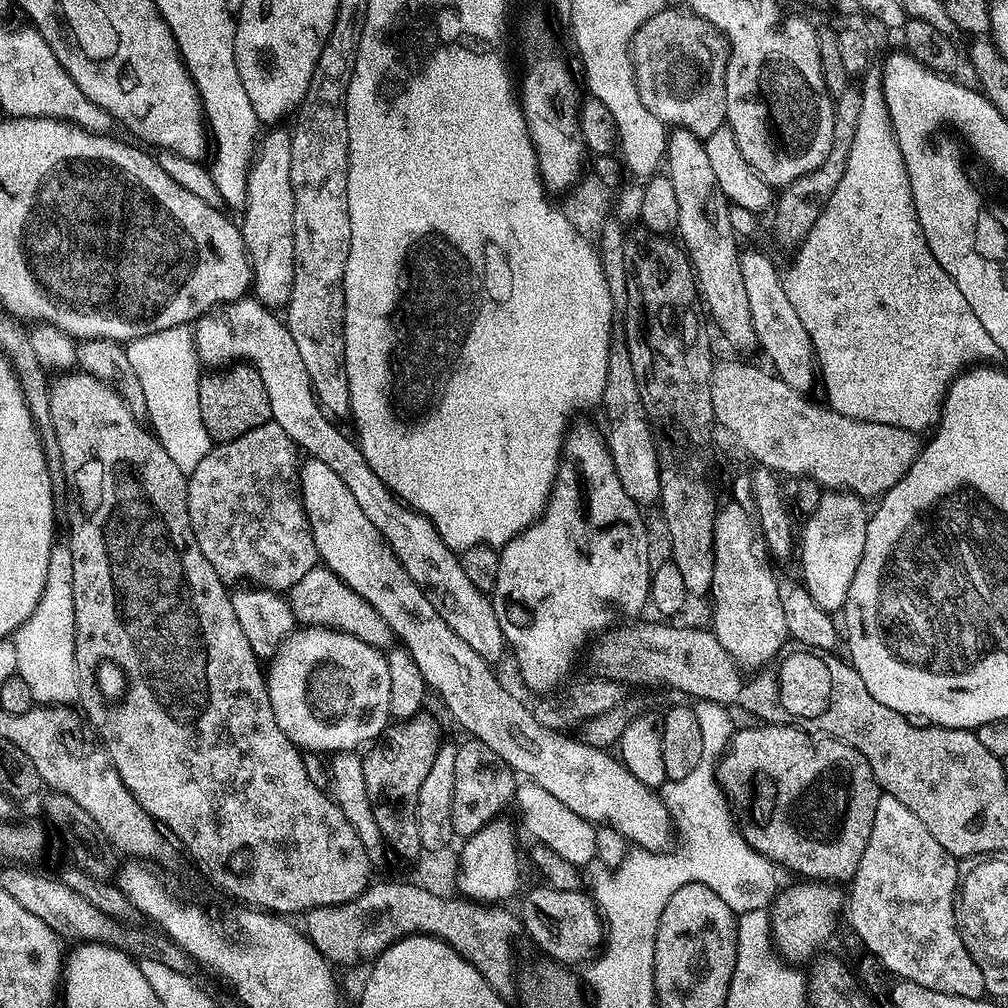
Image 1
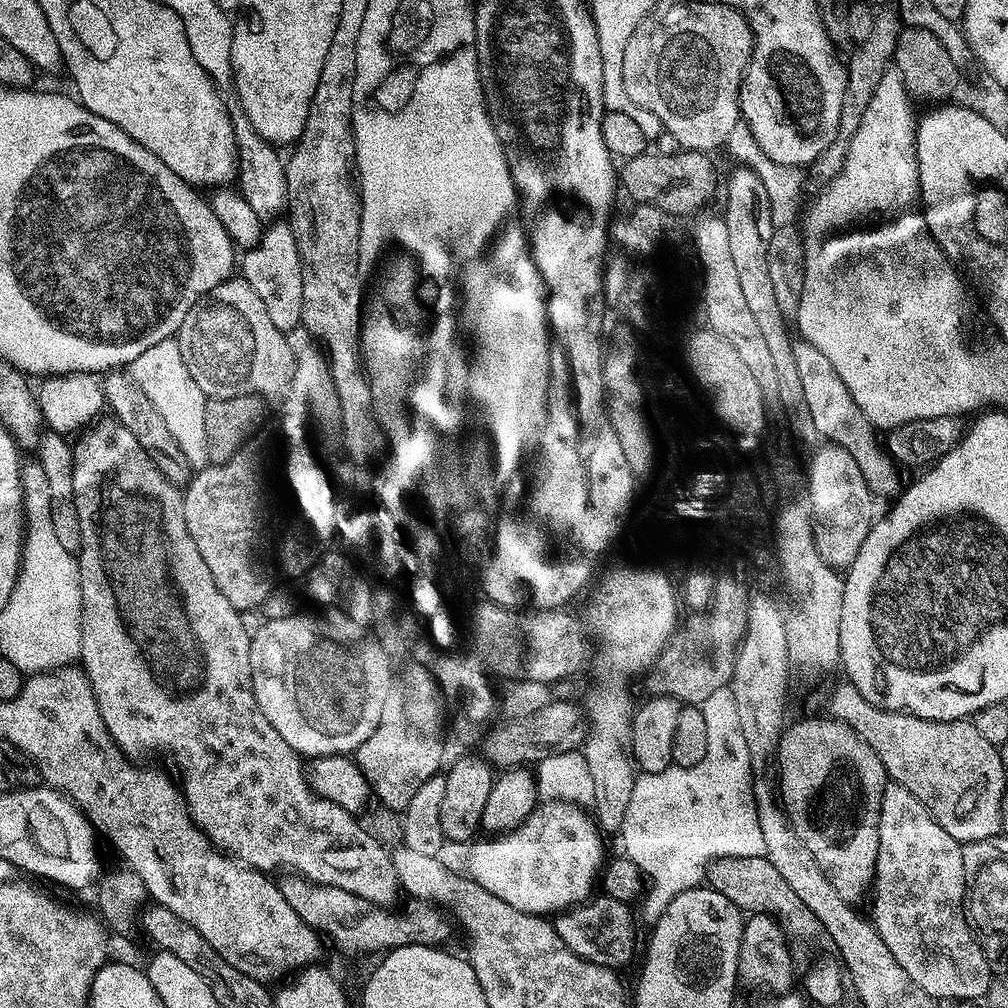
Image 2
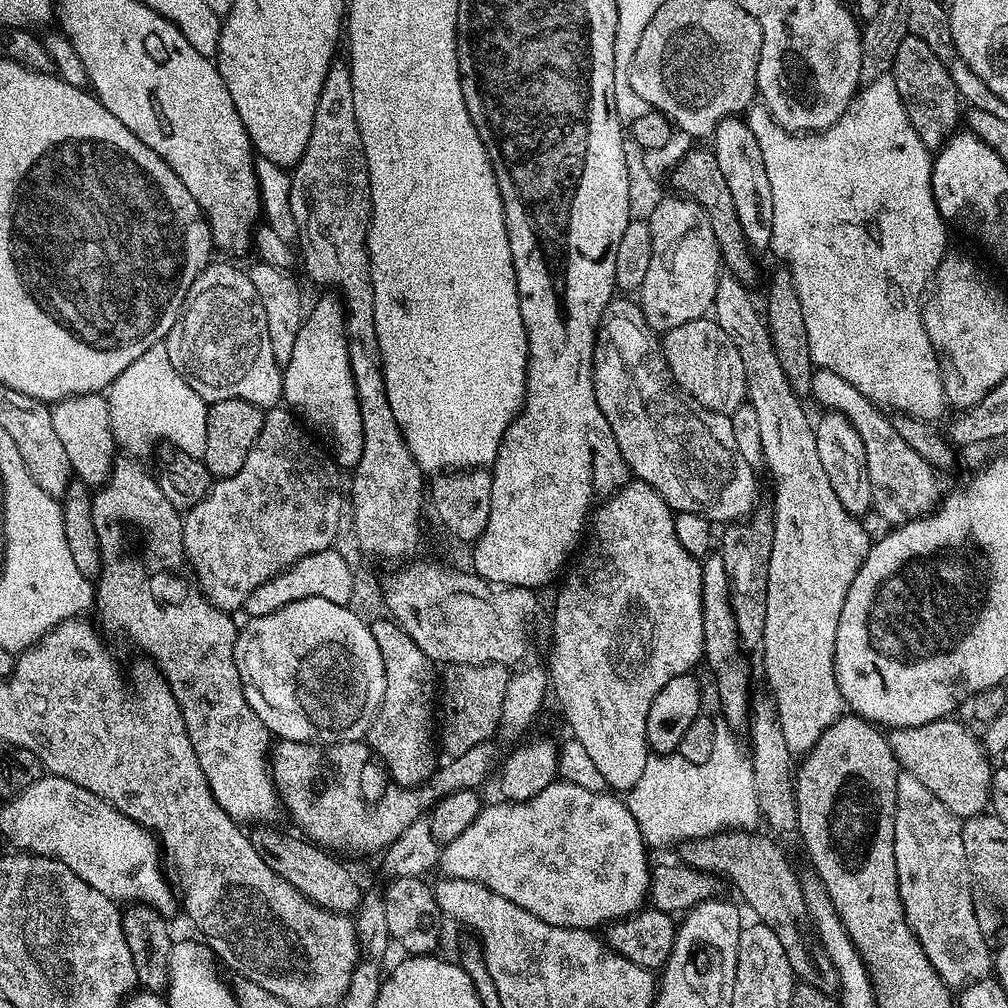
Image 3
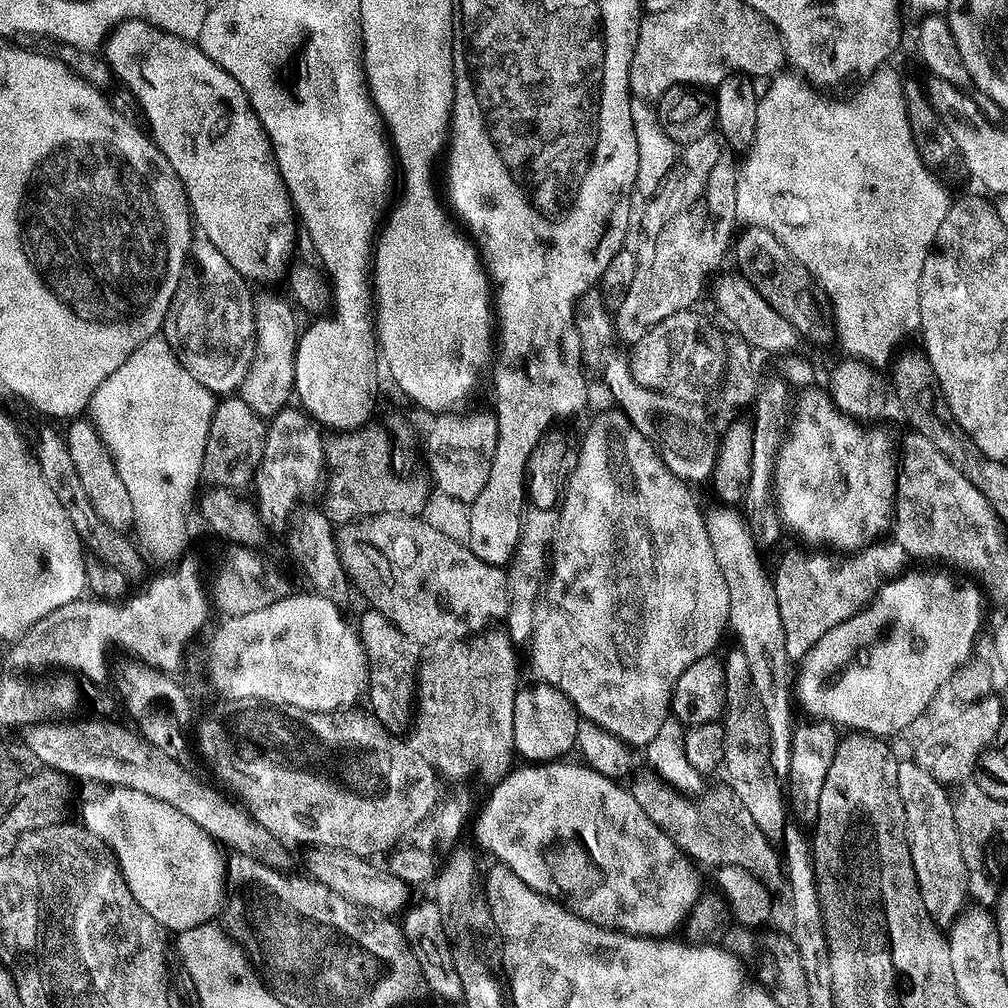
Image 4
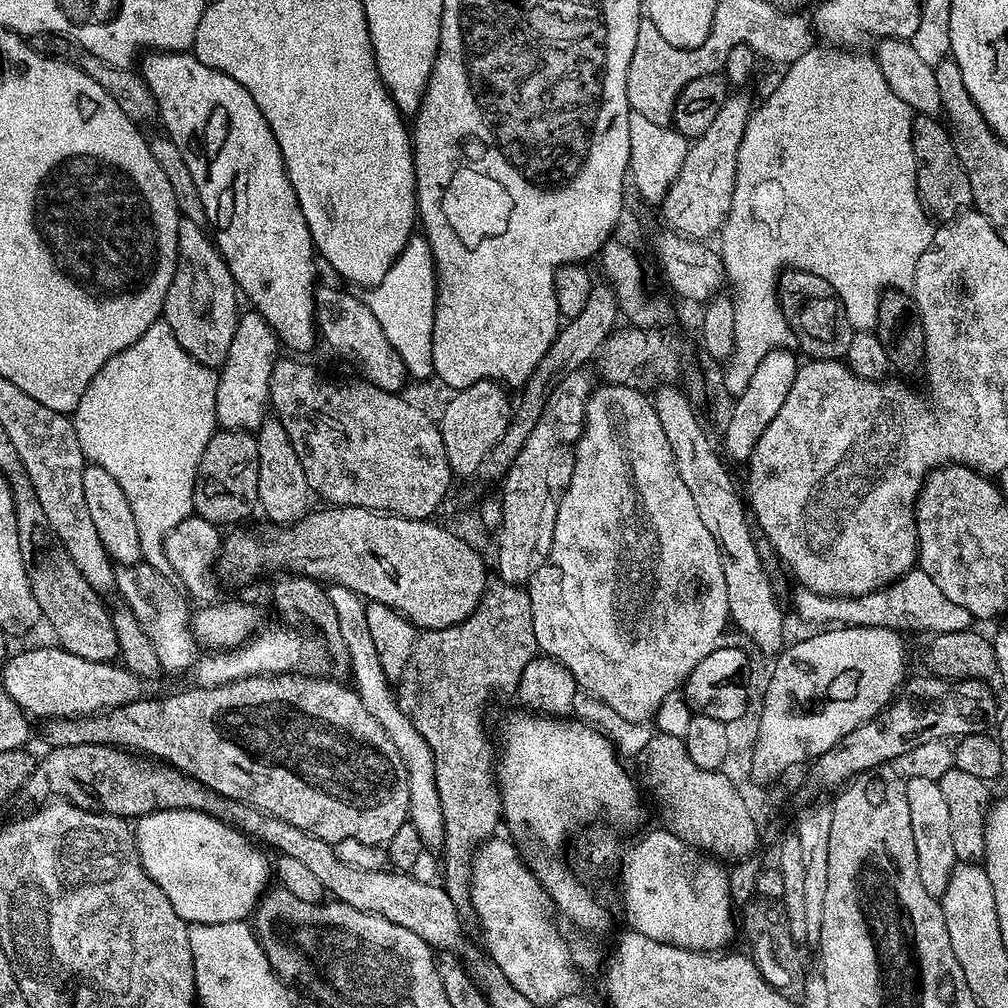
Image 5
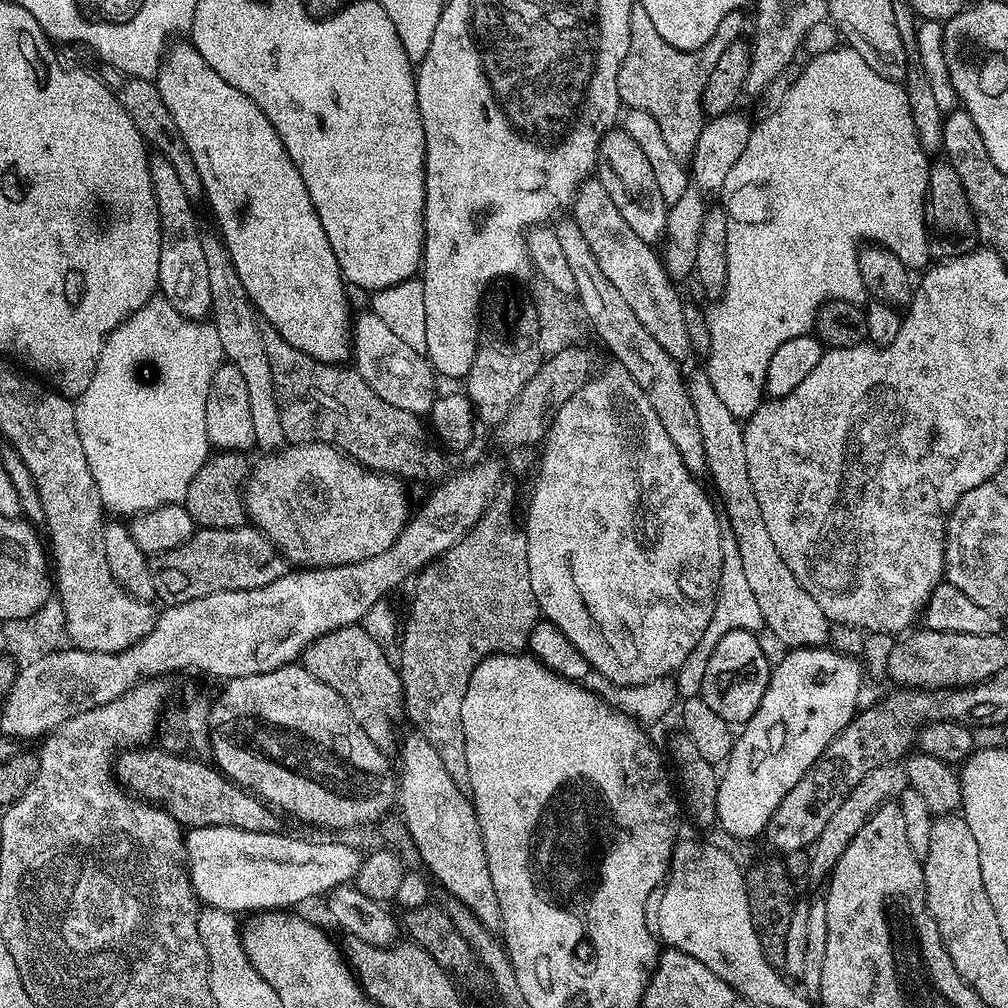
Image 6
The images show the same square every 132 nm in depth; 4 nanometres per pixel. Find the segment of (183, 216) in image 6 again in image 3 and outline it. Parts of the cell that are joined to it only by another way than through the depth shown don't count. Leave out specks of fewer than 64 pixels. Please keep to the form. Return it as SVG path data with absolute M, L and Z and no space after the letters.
M208 263L202 274L194 278L194 286L190 286L180 307L180 317L168 331L166 343L170 362L174 362L174 370L178 370L178 374L188 377L206 402L238 398L265 410L275 408L284 395L284 374L282 365L274 358L274 346L270 330L266 330L266 310L262 310L262 298L258 298L258 290L254 290L254 282L250 282L245 269L216 263Z

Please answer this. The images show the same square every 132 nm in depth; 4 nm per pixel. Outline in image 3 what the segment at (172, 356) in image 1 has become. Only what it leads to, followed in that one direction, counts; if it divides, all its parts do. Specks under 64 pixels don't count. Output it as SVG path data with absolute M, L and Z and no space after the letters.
M167 343L155 344L146 350L146 354L134 358L134 362L130 362L130 366L118 374L115 384L107 389L106 399L112 437L125 453L144 458L152 447L155 449L161 442L167 442L195 457L206 450L208 404L188 377L174 370Z

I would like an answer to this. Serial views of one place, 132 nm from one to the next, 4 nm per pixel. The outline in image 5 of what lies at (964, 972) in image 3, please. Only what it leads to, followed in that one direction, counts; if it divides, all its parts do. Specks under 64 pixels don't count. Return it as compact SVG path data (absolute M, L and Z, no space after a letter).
M910 778L904 785L906 802L910 805L910 826L914 830L914 850L918 850L918 874L926 894L941 897L950 882L950 874L956 869L954 841L950 838L950 813L939 783L930 778Z

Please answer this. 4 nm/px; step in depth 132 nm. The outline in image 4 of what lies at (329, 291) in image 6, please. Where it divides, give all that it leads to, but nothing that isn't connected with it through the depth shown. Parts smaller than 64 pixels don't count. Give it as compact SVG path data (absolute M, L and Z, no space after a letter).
M124 20L121 24L115 25L103 41L102 59L108 65L111 75L115 79L117 76L125 85L120 84L132 93L135 107L144 111L145 121L143 120L143 123L146 125L146 131L156 144L156 148L170 162L170 166L174 166L174 174L178 174L178 178L184 184L184 189L188 195L188 203L192 206L192 218L198 225L199 231L207 240L214 242L214 246L218 246L218 251L222 253L222 258L226 258L226 262L230 262L230 266L234 266L234 270L238 270L238 274L242 274L249 281L276 280L279 276L281 279L290 264L288 255L294 252L296 237L296 229L294 230L292 226L294 214L291 201L288 199L288 191L282 182L276 159L272 153L272 144L268 140L268 135L264 133L264 127L258 122L258 118L248 101L248 95L244 93L242 86L238 86L238 82L234 82L234 78L230 78L230 74L226 74L226 70L222 70L222 66L215 64L202 51L199 43L178 38L174 33L156 28L144 20Z

